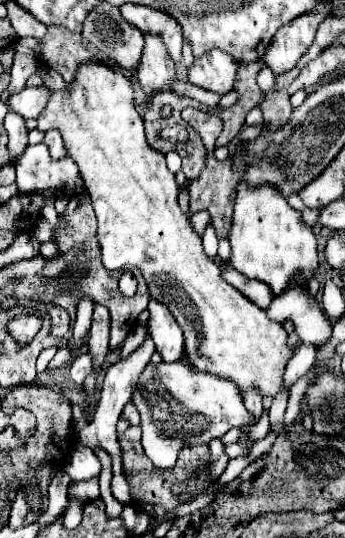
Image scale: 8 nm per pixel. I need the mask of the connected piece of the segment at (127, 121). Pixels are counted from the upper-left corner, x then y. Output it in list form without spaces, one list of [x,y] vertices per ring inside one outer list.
[[[85,63],[81,65],[81,69],[77,71],[77,79],[69,85],[69,95],[65,97],[65,93],[53,93],[51,95],[51,101],[47,103],[45,111],[41,113],[39,117],[39,125],[37,125],[39,131],[49,131],[49,129],[59,129],[61,135],[63,135],[63,141],[65,141],[65,147],[67,147],[67,153],[71,159],[75,159],[75,163],[79,165],[79,171],[83,175],[83,181],[87,185],[87,193],[91,197],[91,203],[95,207],[95,215],[97,215],[97,237],[99,237],[99,245],[101,245],[101,255],[103,255],[103,265],[111,271],[123,271],[123,269],[139,269],[141,275],[145,277],[145,283],[149,287],[149,295],[151,299],[163,303],[165,307],[169,307],[171,315],[175,317],[175,321],[179,323],[179,327],[183,329],[183,335],[185,335],[185,353],[189,357],[189,363],[195,371],[205,371],[205,373],[211,373],[211,375],[217,375],[217,377],[225,377],[225,379],[233,379],[233,383],[237,383],[239,391],[241,393],[247,393],[249,389],[257,389],[261,397],[271,397],[275,399],[279,391],[285,389],[283,385],[283,373],[285,373],[285,367],[289,363],[289,359],[293,357],[295,353],[295,347],[289,347],[287,343],[287,331],[283,329],[281,323],[277,321],[271,321],[267,317],[267,313],[263,309],[259,309],[255,303],[251,303],[243,293],[239,293],[235,287],[231,287],[229,283],[225,283],[221,279],[221,273],[219,273],[219,265],[209,259],[203,251],[203,245],[201,245],[201,237],[195,233],[191,221],[189,221],[189,215],[185,215],[177,203],[177,193],[179,193],[179,185],[175,183],[175,175],[167,169],[167,163],[165,163],[165,155],[151,149],[145,141],[145,131],[143,131],[143,119],[141,115],[137,113],[135,109],[135,103],[133,103],[133,89],[131,89],[131,83],[129,79],[125,79],[119,71],[111,71],[99,63]]]

